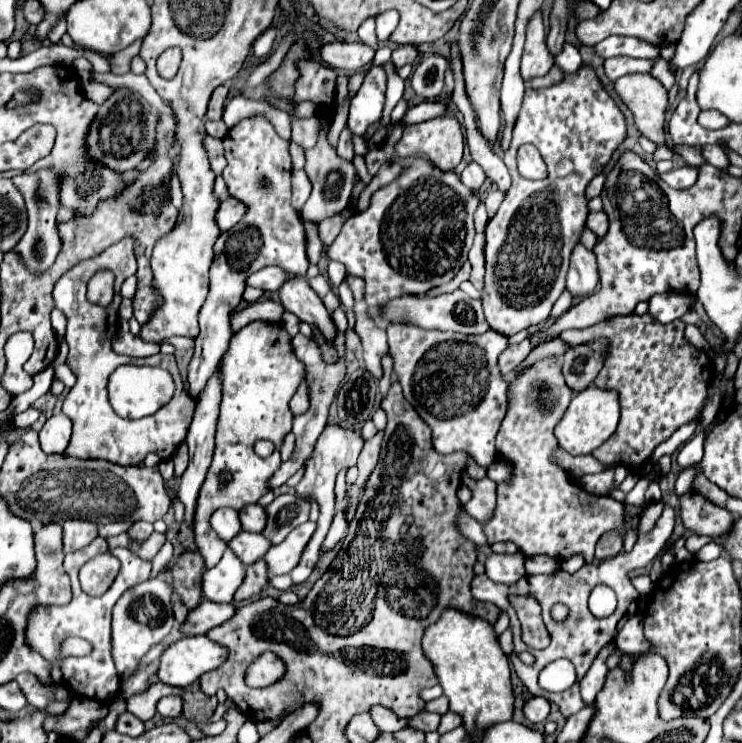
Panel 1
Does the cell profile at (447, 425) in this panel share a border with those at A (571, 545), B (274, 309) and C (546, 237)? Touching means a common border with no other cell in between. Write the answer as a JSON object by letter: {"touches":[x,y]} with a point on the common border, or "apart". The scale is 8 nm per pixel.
{"A":{"touches":[502,420]},"B":"apart","C":{"touches":[498,332]}}

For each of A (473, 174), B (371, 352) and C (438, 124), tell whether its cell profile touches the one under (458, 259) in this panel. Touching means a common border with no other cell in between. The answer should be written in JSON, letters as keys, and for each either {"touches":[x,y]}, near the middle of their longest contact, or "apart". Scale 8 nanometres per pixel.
{"A":{"touches":[466,185]},"B":{"touches":[363,291]},"C":{"touches":[431,162]}}

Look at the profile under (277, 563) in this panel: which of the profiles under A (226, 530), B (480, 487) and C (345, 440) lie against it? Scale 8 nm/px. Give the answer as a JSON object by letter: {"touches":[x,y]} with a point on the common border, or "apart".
{"A":"apart","B":"apart","C":{"touches":[304,548]}}

